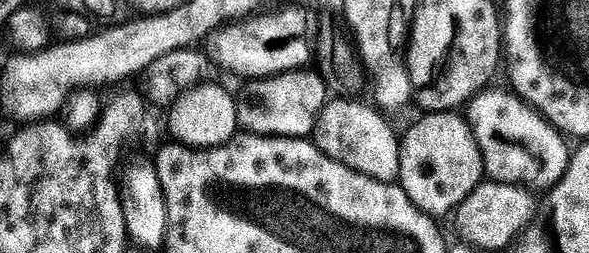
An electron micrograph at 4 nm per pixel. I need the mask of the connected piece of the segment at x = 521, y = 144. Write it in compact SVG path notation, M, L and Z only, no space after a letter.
M493 90L477 95L468 106L468 121L474 127L486 174L495 182L553 187L570 166L572 150L566 147L567 139L517 93Z

